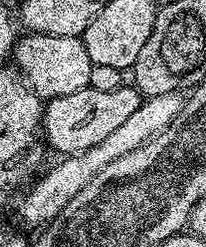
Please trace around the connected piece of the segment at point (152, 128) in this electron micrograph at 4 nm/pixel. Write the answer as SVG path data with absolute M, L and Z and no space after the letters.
M182 92L146 98L139 104L137 111L129 115L129 120L121 123L121 127L113 130L106 139L101 139L97 147L89 147L89 151L72 153L59 159L59 162L43 178L40 176L34 182L36 185L28 191L27 198L24 199L23 206L19 209L20 215L24 217L27 224L39 225L38 227L46 226L54 221L73 195L76 195L85 183L89 183L103 167L113 163L113 159L121 159L121 155L129 155L129 151L137 151L137 147L141 147L146 141L153 139L161 131L165 131L165 127L169 127L169 123L177 119L184 100Z

